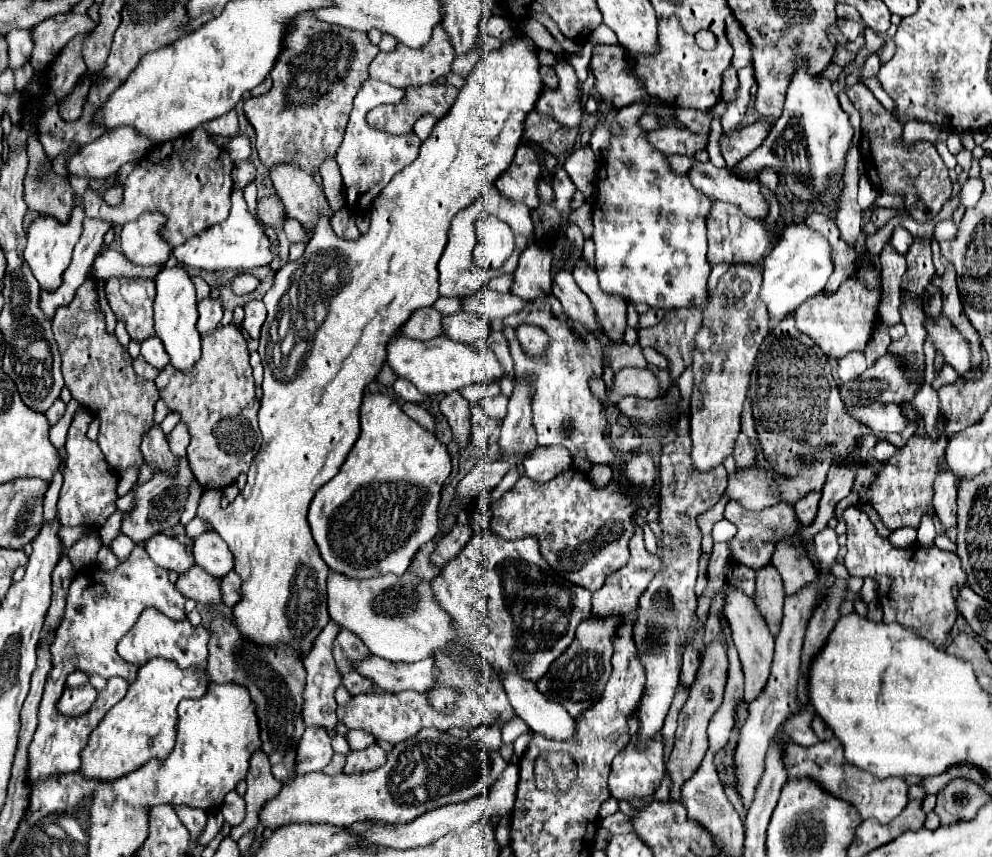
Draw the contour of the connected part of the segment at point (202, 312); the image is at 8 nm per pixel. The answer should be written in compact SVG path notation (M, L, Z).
M207 297L207 299L203 299L203 301L197 303L197 309L199 309L199 321L197 321L199 333L203 335L203 333L213 331L213 329L219 325L221 317L223 317L221 299L211 299L211 297Z

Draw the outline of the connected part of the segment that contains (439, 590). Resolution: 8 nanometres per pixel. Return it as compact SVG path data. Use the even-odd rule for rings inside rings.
M485 489L475 499L473 511L469 515L473 537L469 539L465 549L445 565L441 575L433 579L433 591L439 605L453 617L461 637L465 629L469 641L483 639L483 649L489 657L493 657L495 667L503 671L521 671L523 677L535 683L541 675L547 673L549 665L571 645L577 625L589 617L591 591L561 579L539 553L537 537L507 541L491 531L489 517L491 517L491 489Z

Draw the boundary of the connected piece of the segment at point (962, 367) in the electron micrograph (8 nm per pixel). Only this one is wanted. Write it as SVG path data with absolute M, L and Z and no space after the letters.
M939 317L937 323L927 319L925 327L927 327L927 337L935 343L935 349L945 355L945 361L961 375L967 373L971 365L971 353L967 341L959 335L959 331L955 331L953 325L945 321L945 317Z

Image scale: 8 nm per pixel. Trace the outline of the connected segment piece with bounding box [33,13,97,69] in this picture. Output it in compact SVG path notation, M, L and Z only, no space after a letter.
M67 13L33 27L33 57L39 59L39 69L43 69L75 35L87 35L95 25L97 23L87 13Z

